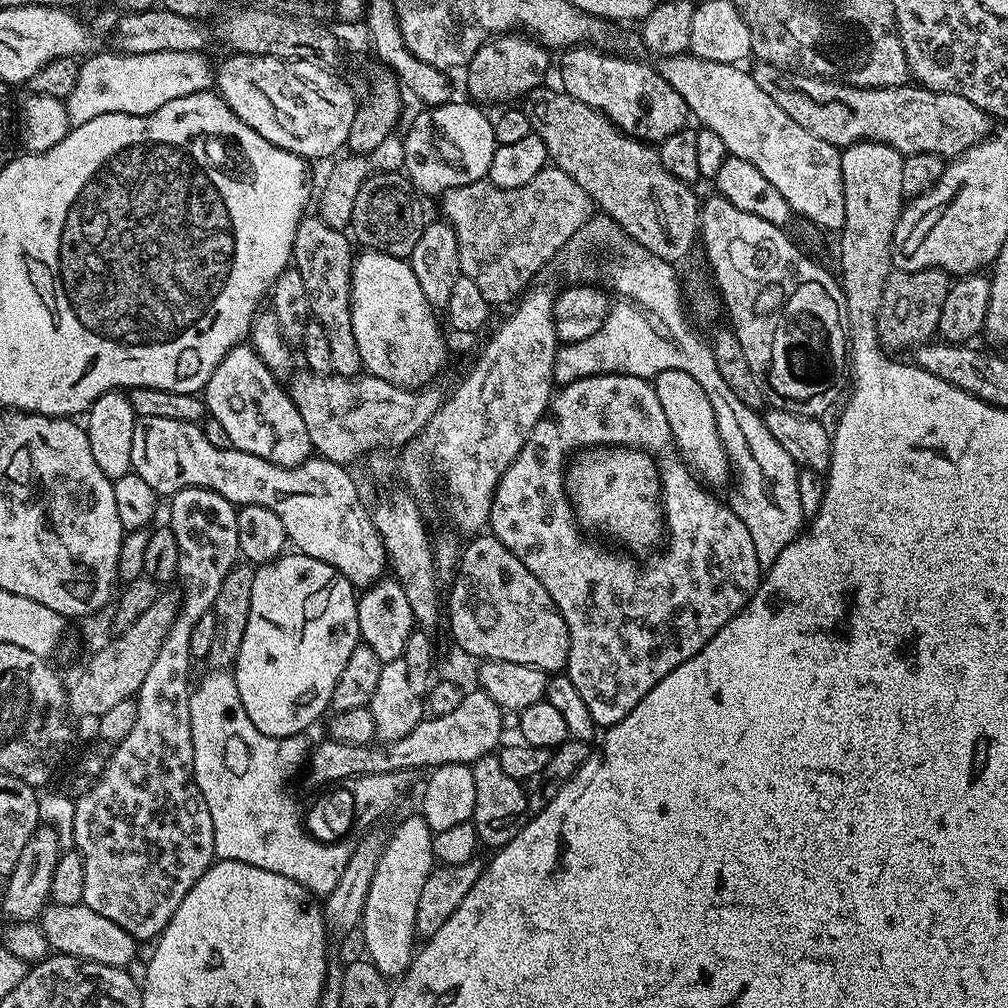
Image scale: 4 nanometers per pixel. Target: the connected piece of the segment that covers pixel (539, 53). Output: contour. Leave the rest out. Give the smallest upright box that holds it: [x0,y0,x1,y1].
[466,34,549,105]

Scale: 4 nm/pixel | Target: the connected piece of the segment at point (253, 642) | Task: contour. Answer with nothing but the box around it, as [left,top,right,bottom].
[234,554,361,738]

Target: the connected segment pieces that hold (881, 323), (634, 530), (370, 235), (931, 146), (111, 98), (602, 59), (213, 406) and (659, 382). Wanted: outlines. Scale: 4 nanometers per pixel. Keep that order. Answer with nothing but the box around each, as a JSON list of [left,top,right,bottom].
[[878,268,949,350],[566,446,666,557],[350,171,438,258],[751,62,994,158],[66,52,214,125],[560,46,690,142],[202,343,314,468],[654,370,734,485]]

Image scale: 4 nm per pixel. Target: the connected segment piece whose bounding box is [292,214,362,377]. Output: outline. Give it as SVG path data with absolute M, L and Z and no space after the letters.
M306 214L294 236L292 260L294 267L306 282L306 294L310 294L312 315L326 330L330 338L330 362L332 372L337 376L361 375L362 365L358 354L358 342L354 342L354 322L352 321L352 265L353 245L348 245L349 237L343 231L328 226L320 215Z

